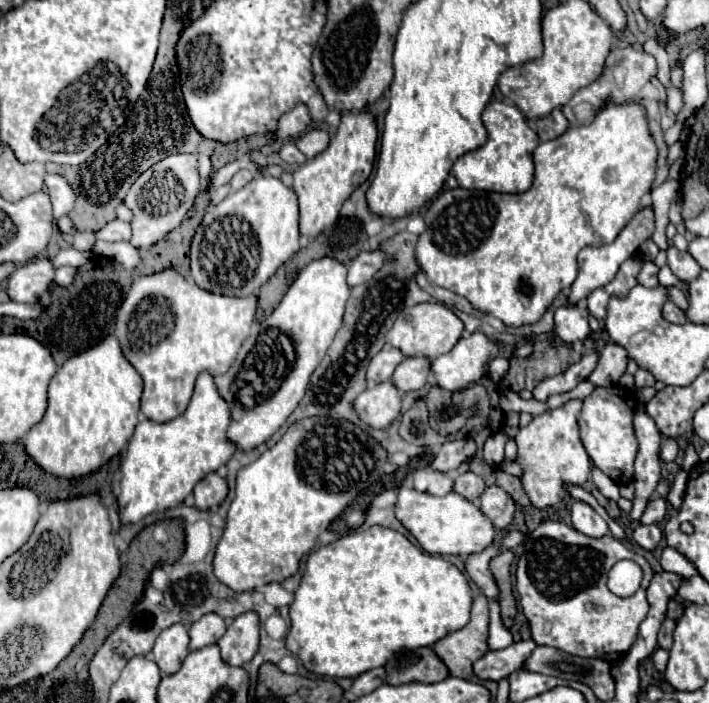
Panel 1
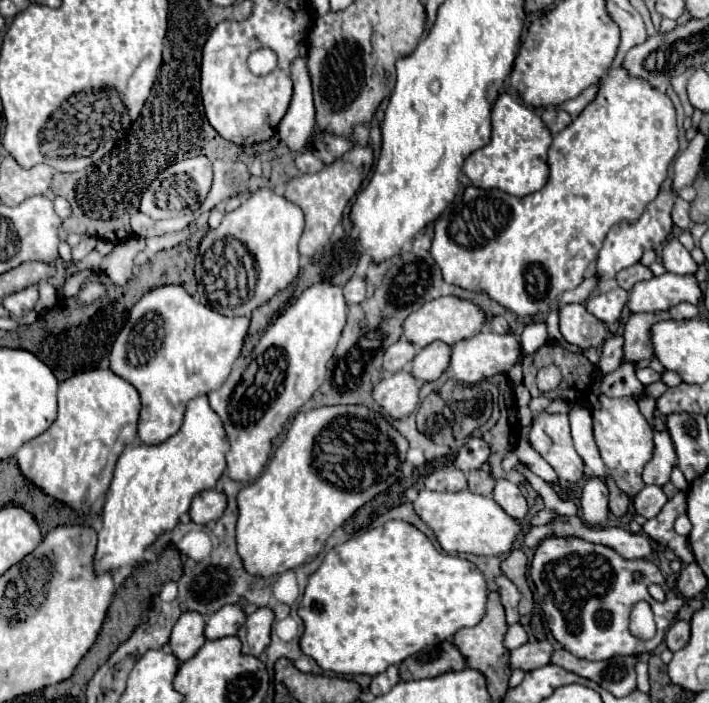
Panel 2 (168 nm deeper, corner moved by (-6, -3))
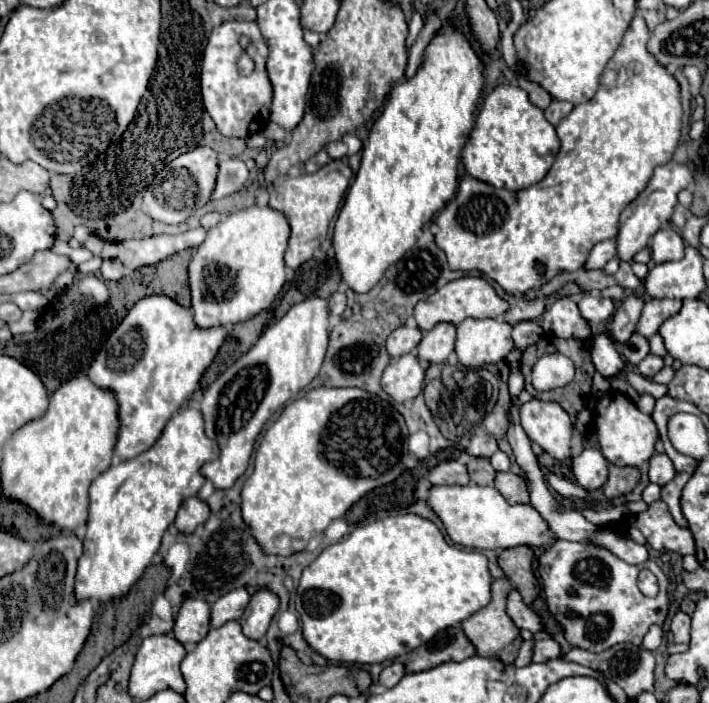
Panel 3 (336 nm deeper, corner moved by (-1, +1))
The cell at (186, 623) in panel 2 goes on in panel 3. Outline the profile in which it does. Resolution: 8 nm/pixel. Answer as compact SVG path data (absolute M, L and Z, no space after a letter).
M186 599L174 623L174 637L182 645L196 645L210 629L210 607L202 599Z

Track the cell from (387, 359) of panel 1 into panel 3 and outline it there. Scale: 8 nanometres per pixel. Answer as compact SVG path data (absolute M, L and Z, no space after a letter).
M398 327L396 331L392 331L392 335L386 341L386 351L392 359L398 359L400 355L412 353L416 349L416 345L422 339L422 331L418 327Z

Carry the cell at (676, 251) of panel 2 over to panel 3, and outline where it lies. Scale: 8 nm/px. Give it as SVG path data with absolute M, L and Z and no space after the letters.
M670 227L660 229L652 237L650 249L652 249L652 261L654 263L680 261L684 257L684 241L682 241L680 233L674 231L674 229L670 229Z

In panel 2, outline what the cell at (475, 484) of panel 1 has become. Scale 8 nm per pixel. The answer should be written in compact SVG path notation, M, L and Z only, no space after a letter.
M485 469L469 471L467 481L469 481L469 489L471 489L473 493L487 495L487 497L493 493L493 487L495 487L495 477L493 477L489 471L485 471Z

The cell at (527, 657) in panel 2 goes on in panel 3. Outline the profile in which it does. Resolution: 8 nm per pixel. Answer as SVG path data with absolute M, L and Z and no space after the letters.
M545 638L542 641L534 641L534 651L532 651L532 663L544 663L550 659L560 657L560 647L553 638Z

